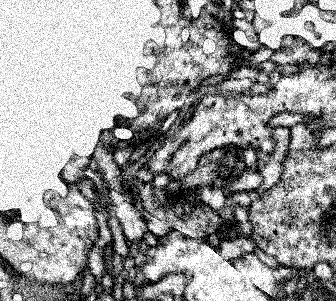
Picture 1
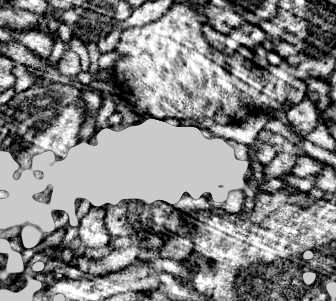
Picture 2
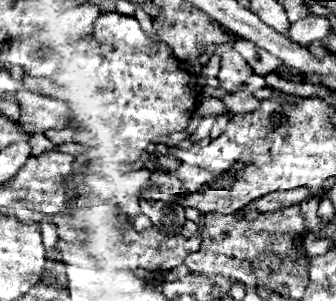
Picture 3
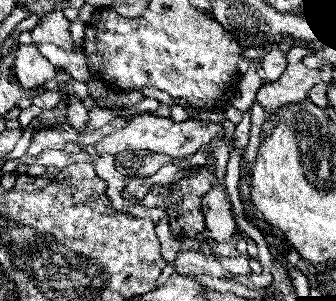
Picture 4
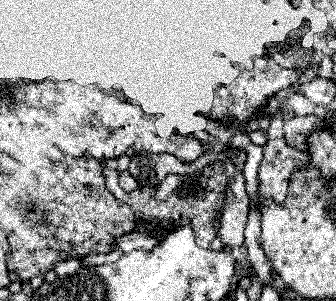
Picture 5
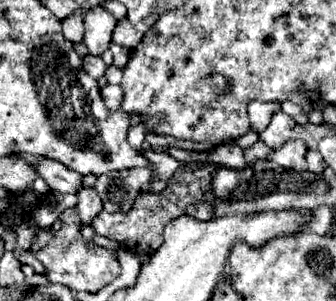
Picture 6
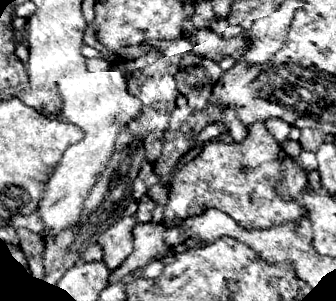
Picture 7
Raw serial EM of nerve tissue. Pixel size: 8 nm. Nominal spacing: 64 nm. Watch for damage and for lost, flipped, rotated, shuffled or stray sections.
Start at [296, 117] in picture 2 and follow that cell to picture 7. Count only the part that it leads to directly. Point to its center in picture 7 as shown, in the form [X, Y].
[311, 139]

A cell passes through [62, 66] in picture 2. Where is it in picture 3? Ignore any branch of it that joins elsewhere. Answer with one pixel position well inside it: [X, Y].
[7, 105]

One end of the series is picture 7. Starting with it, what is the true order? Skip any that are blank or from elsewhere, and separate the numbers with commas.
7, 6, 3, 5, 1, 4, 2

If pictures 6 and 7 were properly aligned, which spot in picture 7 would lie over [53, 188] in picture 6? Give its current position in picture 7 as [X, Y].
[242, 30]

